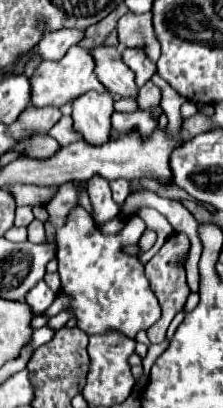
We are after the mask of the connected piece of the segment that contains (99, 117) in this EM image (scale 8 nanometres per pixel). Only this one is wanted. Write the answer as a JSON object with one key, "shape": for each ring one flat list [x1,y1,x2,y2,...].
{"shape":[[88,91,74,99,74,129,84,135,88,143,106,143,110,139,110,117,114,113,114,97,106,93]]}

